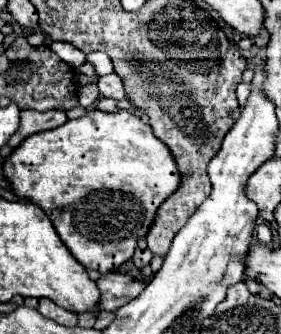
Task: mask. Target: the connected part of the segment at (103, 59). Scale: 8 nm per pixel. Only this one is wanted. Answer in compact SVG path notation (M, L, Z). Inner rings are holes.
M92 52L88 54L86 58L94 68L96 68L96 76L104 76L104 74L110 74L114 68L112 68L112 60L104 54L104 52Z

